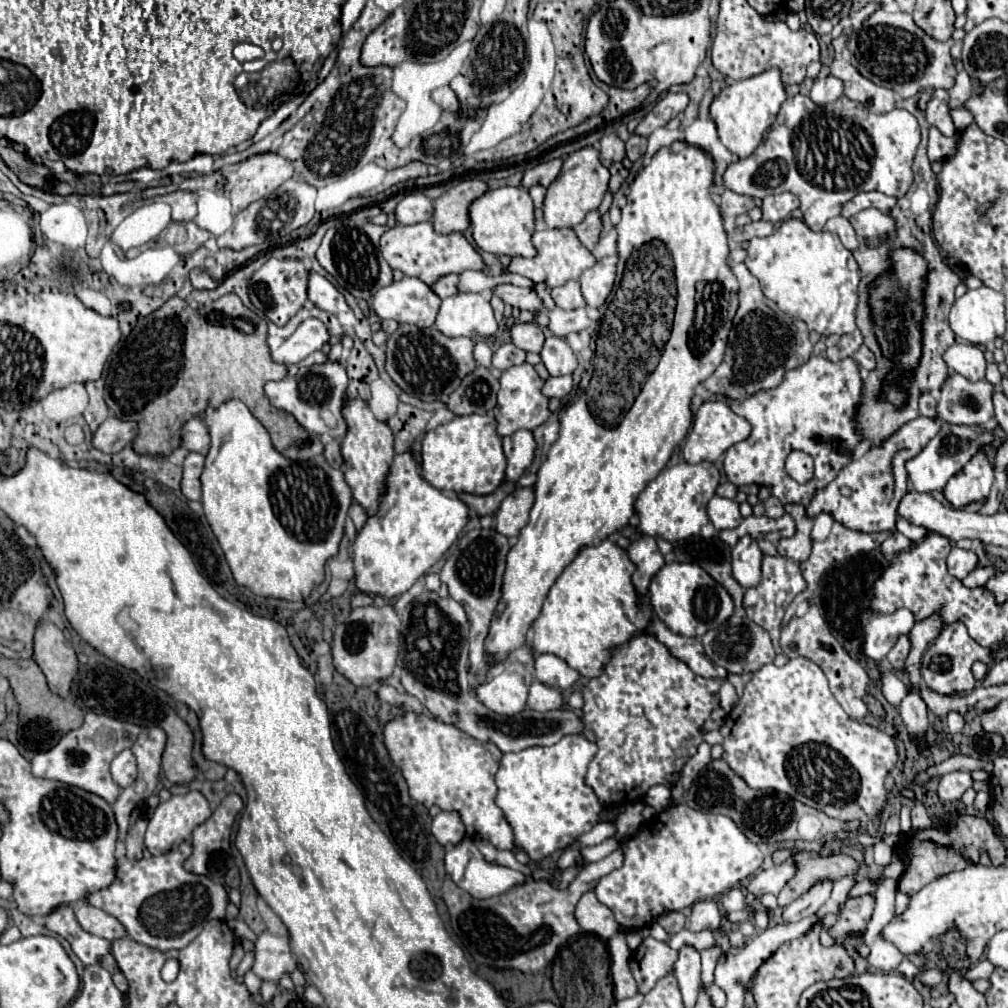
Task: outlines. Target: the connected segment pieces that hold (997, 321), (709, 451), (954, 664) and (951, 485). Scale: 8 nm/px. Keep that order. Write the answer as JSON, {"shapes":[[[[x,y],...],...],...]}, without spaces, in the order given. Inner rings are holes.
{"shapes":[[[[990,287],[970,289],[954,301],[950,309],[950,327],[968,343],[990,345],[996,337],[1002,337],[1006,329],[1002,293]]],[[[706,401],[696,411],[692,431],[688,433],[686,445],[684,445],[684,459],[688,463],[700,463],[700,461],[716,461],[730,445],[744,441],[750,435],[750,423],[744,417],[738,417],[726,403],[722,401]]],[[[956,621],[956,623],[946,625],[942,629],[942,633],[938,635],[938,639],[924,651],[924,655],[922,655],[922,679],[924,679],[928,689],[932,689],[934,693],[940,693],[940,695],[956,695],[956,693],[972,691],[976,687],[976,679],[972,675],[974,661],[982,661],[988,665],[992,659],[994,659],[992,647],[980,647],[968,635],[964,623]]],[[[982,451],[976,453],[966,463],[966,467],[948,481],[948,485],[944,487],[944,495],[954,507],[960,509],[968,503],[986,501],[992,483],[994,483],[994,469],[988,463],[986,453]]]]}

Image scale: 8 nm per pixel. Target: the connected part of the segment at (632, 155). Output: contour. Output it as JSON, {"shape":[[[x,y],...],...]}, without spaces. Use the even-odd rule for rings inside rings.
{"shape":[[[632,133],[626,141],[626,153],[630,161],[638,161],[646,153],[646,137],[638,137],[636,133]]]}

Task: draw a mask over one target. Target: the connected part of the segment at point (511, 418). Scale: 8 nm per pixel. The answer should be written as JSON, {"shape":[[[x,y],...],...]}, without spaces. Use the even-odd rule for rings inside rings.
{"shape":[[[522,363],[516,367],[510,367],[502,373],[500,377],[500,389],[498,391],[498,405],[494,407],[494,417],[498,421],[498,435],[506,437],[516,433],[518,429],[536,429],[538,425],[542,425],[548,417],[548,399],[542,395],[542,385],[544,379],[540,379],[540,375],[534,371],[532,365]]]}

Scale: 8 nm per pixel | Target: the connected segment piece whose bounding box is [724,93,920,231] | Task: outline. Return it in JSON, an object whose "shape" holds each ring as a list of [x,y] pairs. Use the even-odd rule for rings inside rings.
{"shape":[[[804,95],[788,97],[772,127],[768,129],[762,145],[746,159],[738,159],[724,173],[724,185],[740,195],[766,197],[790,191],[800,199],[804,223],[822,231],[824,223],[838,217],[842,205],[858,195],[858,191],[880,191],[886,195],[902,197],[912,185],[912,159],[920,143],[918,119],[904,111],[894,109],[884,115],[868,113],[860,103],[840,97],[836,103],[814,109],[804,107]],[[802,125],[802,171],[798,169],[798,155],[794,141]],[[846,141],[846,149],[842,147]]]}

